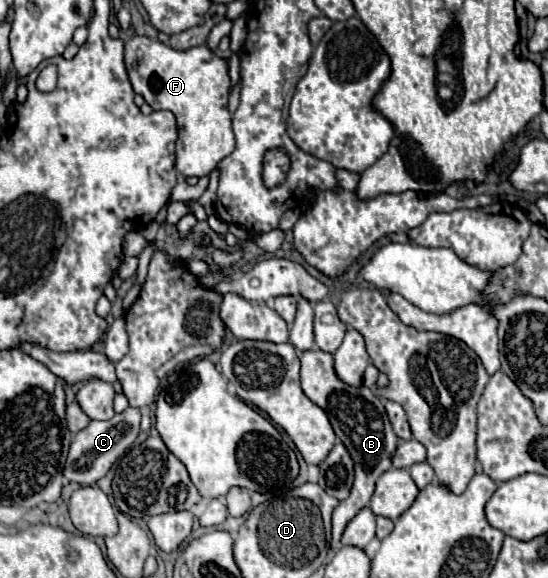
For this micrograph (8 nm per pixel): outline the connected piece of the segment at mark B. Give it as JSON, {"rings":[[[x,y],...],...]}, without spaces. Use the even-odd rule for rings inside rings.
{"rings":[[[322,350],[300,352],[300,382],[304,394],[326,412],[336,436],[342,440],[342,444],[354,460],[354,484],[350,496],[342,500],[332,514],[331,545],[336,546],[340,542],[346,522],[350,522],[350,518],[354,518],[354,514],[358,514],[358,510],[362,510],[370,502],[376,480],[392,466],[390,458],[398,446],[398,436],[394,434],[390,420],[386,418],[384,402],[380,398],[374,398],[374,392],[370,388],[346,386],[334,374],[332,354]]]}

